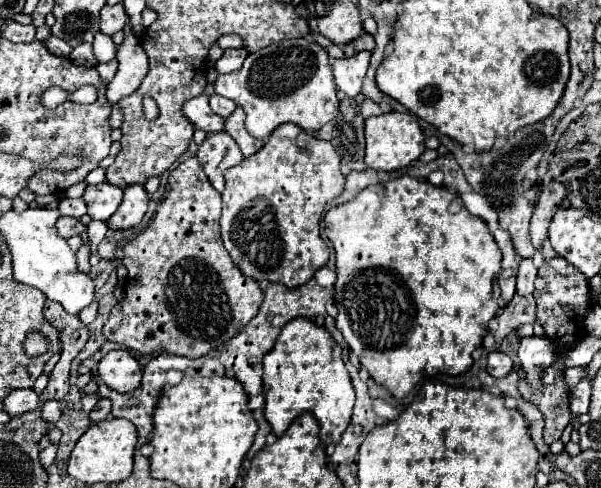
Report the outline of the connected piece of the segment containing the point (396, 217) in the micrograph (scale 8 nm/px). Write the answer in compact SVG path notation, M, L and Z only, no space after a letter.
M408 174L398 176L386 184L376 184L368 186L364 192L360 192L352 202L346 202L342 206L330 208L324 216L324 230L328 240L334 244L336 250L336 294L334 294L334 304L338 308L338 318L336 326L342 332L348 348L352 354L358 356L362 368L368 370L368 374L374 378L376 384L384 386L396 400L404 398L424 376L434 376L434 374L450 374L458 376L470 370L472 366L472 352L482 344L482 338L490 330L490 320L496 316L500 304L498 304L498 292L496 292L496 278L500 272L500 260L502 254L486 226L486 222L478 216L472 216L466 208L462 208L458 214L450 214L448 206L456 196L450 194L446 188L436 188L426 180L412 178Z

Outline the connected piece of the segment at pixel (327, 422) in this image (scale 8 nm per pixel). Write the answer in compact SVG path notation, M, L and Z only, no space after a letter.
M308 318L288 322L276 346L264 356L264 394L264 414L276 436L284 434L294 418L310 412L320 424L322 444L340 442L354 408L354 386L342 362L342 348L326 328L316 326Z

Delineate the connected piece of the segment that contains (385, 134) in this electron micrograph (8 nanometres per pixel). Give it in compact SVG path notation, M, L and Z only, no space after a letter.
M388 112L366 120L366 166L374 170L400 170L410 166L426 150L418 118L410 112Z

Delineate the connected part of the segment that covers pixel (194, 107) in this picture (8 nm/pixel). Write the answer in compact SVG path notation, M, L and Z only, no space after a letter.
M204 94L188 100L184 104L184 114L196 128L204 132L210 132L210 134L224 132L224 120L212 112L212 108L208 106L208 96Z

